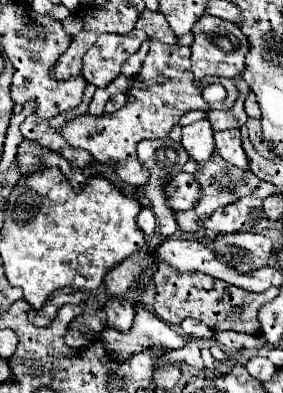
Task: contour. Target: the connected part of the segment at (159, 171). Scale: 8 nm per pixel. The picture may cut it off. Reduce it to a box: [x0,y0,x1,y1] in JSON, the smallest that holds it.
[138,138,190,250]

